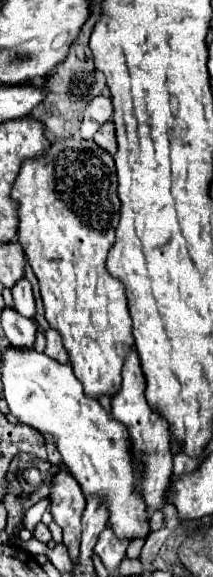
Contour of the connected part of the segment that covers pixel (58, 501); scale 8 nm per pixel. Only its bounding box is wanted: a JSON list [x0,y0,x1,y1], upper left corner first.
[50,471,86,559]

